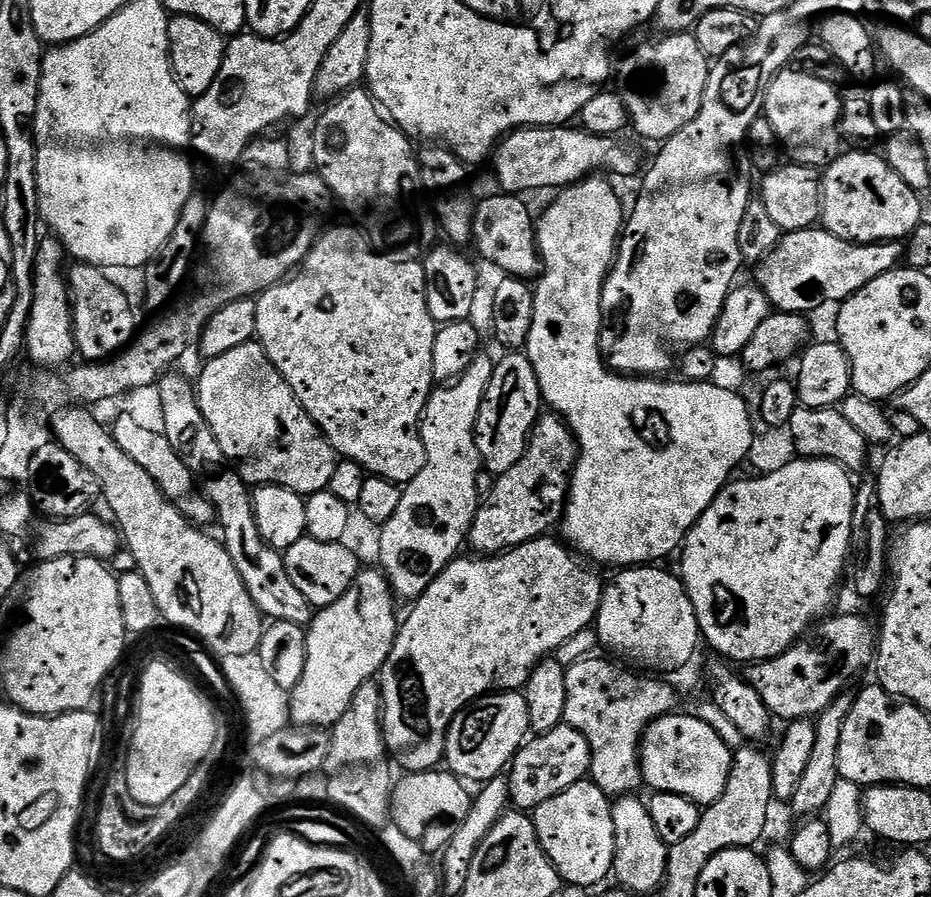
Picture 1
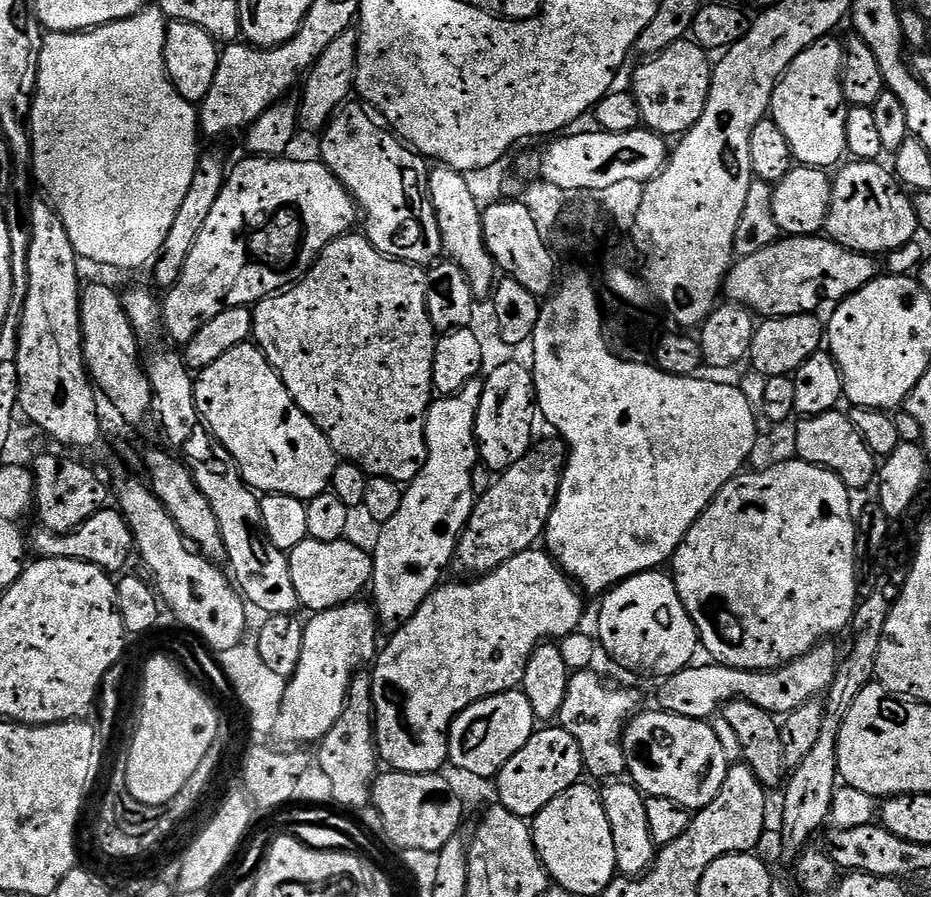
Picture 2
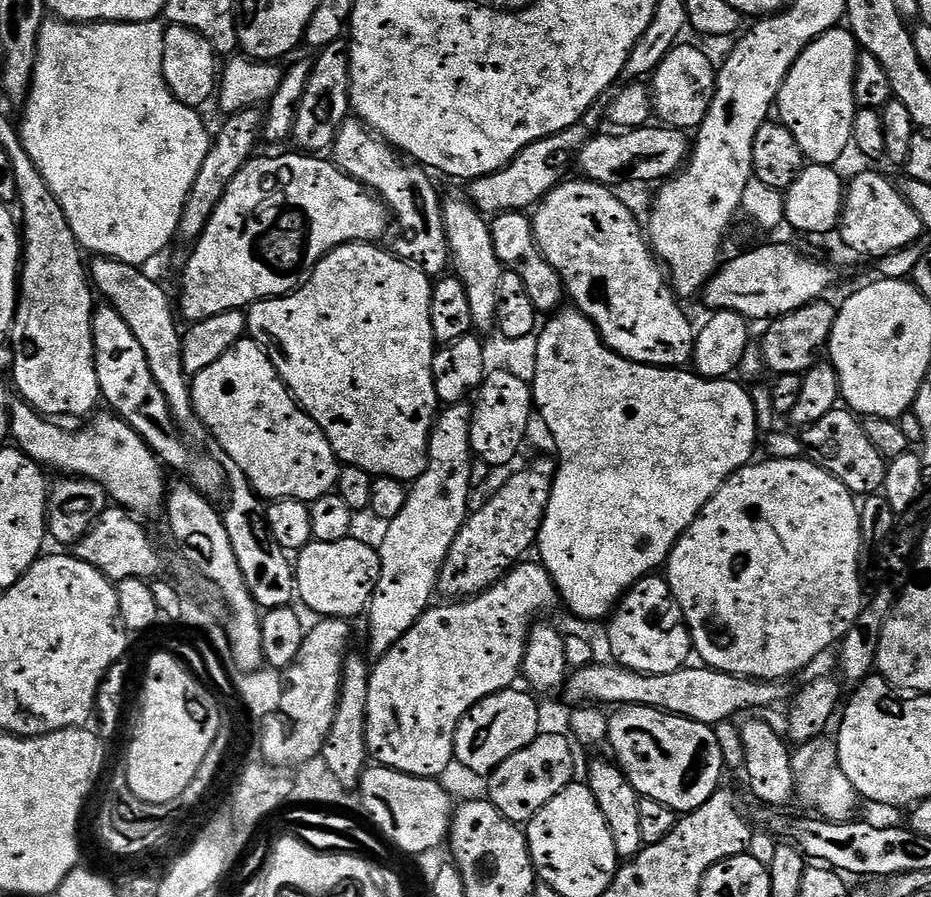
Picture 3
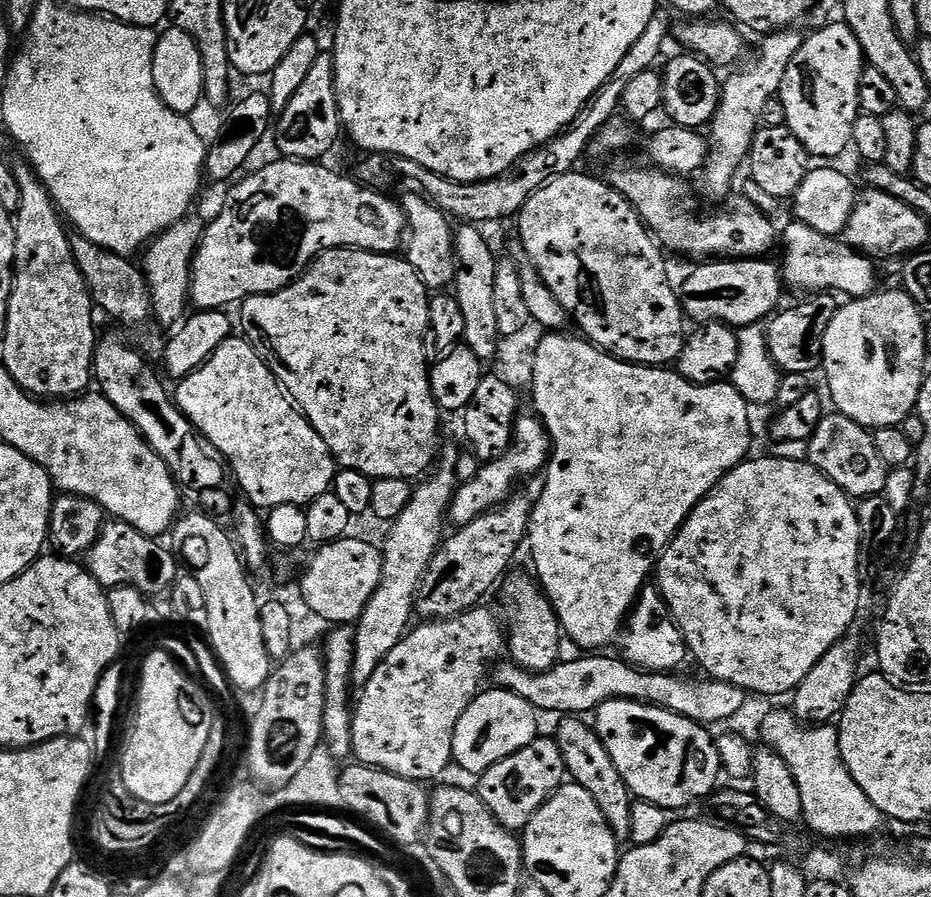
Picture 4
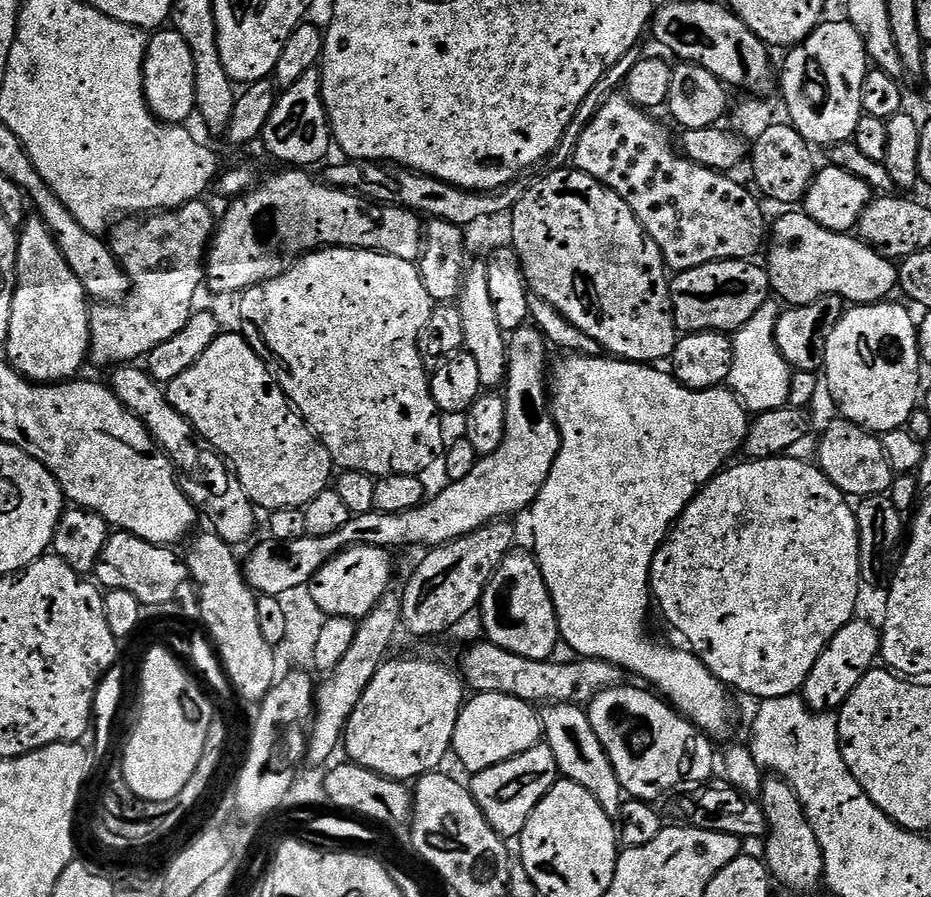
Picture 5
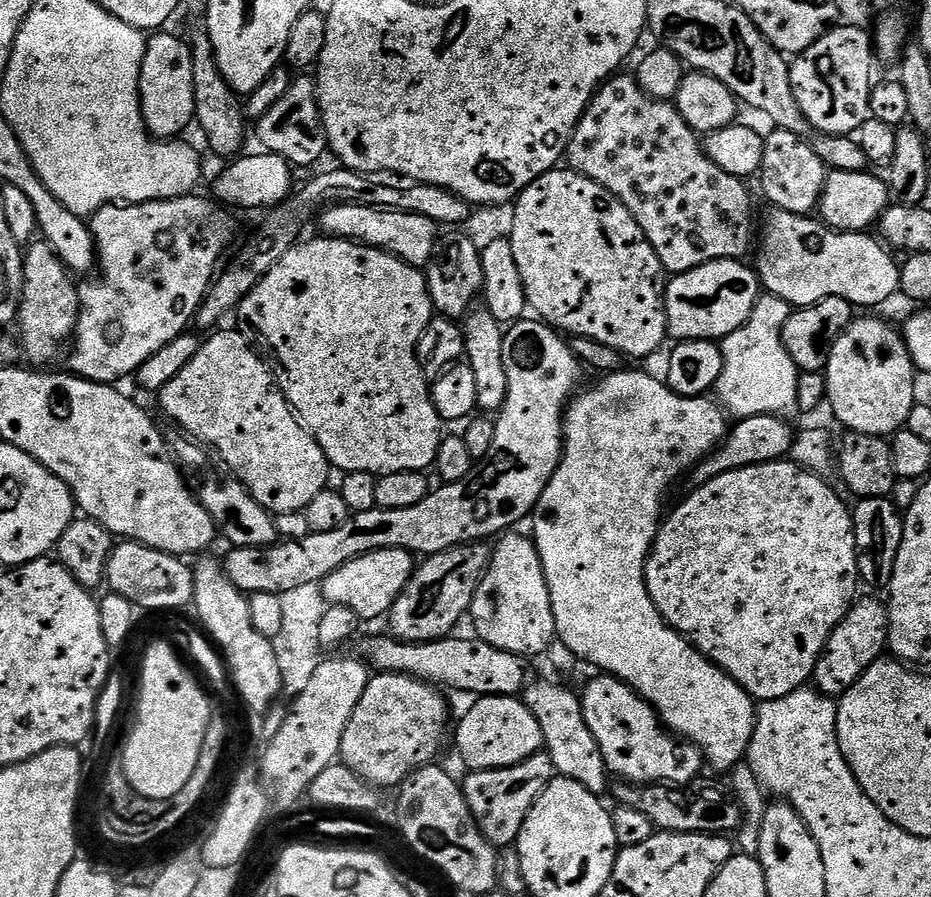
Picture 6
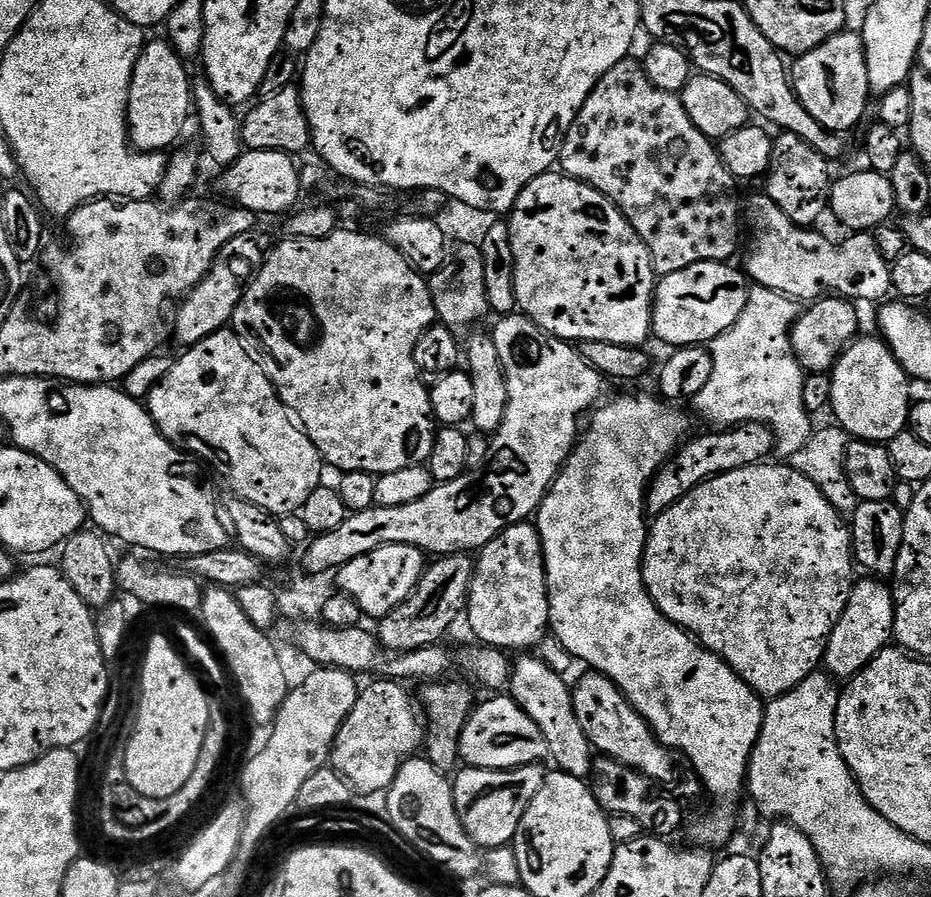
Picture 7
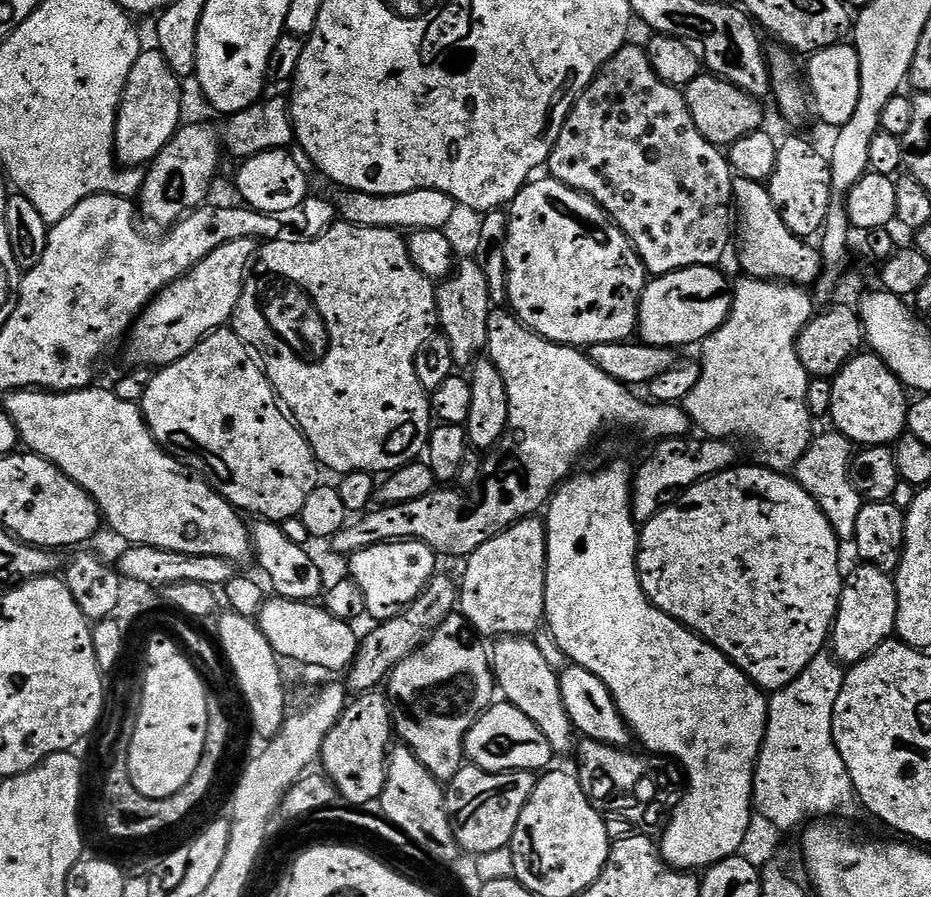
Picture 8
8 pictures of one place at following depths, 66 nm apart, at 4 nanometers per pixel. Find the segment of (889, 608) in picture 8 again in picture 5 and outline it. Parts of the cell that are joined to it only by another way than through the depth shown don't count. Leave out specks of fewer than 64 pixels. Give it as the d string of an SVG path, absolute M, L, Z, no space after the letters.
M854 618L818 654L818 662L814 662L814 670L806 678L802 689L804 701L814 712L835 713L854 694L854 686L862 682L862 678L871 672L874 665L881 659L880 634L881 629L876 628L868 620Z

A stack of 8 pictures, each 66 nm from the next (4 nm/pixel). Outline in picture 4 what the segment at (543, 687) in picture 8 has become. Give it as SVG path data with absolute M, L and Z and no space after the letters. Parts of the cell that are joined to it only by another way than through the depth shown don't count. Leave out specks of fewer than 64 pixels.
M564 718L561 720L564 721L557 726L554 739L562 750L567 775L575 784L582 786L582 790L587 790L590 798L594 798L594 802L598 802L598 810L602 810L617 841L627 841L630 834L630 806L634 797L629 792L622 774L618 774L618 766L610 762L610 754L606 754L606 746L602 746L602 742L589 725L587 728L583 724L583 719Z

